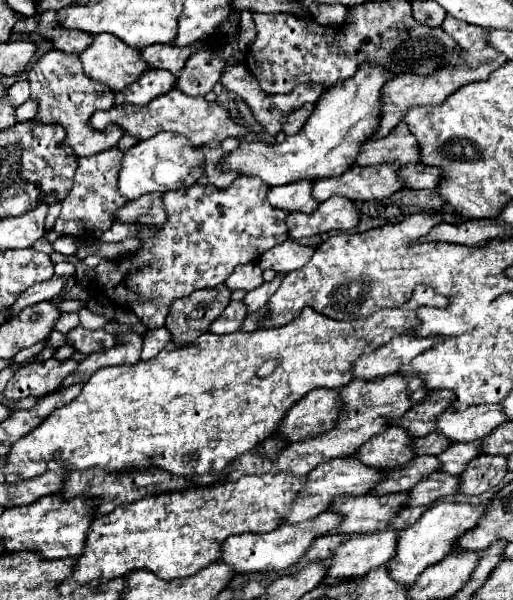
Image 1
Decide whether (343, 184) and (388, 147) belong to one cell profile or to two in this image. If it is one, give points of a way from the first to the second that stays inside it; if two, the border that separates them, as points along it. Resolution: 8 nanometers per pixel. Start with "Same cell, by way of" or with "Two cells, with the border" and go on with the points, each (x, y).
Two cells, with the border (354, 165), (358, 167), (385, 166), (394, 165), (395, 162), (400, 162), (403, 166)

